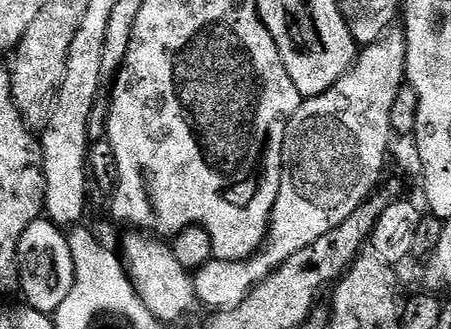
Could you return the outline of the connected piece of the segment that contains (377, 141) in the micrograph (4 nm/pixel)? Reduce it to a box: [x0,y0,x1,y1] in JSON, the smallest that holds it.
[193,29,406,311]

